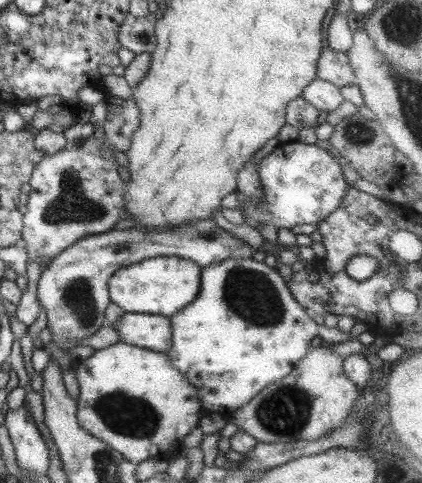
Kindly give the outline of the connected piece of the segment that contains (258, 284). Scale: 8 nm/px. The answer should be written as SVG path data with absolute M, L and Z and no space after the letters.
M227 258L219 263L201 268L199 274L199 292L195 296L195 300L191 304L187 304L185 308L181 308L177 314L168 317L169 325L171 325L171 346L167 348L165 354L169 357L170 364L183 375L184 378L195 388L199 403L201 403L200 416L204 419L204 414L209 413L213 418L225 421L234 410L240 406L247 404L261 389L265 389L269 384L282 380L287 374L296 368L297 363L308 353L308 349L316 341L323 340L331 346L337 345L339 342L349 340L348 333L343 333L338 327L327 328L324 325L317 325L313 319L307 317L305 309L293 299L293 295L289 293L289 289L285 287L285 281L277 273L276 268L269 267L265 263L257 262L251 258Z

